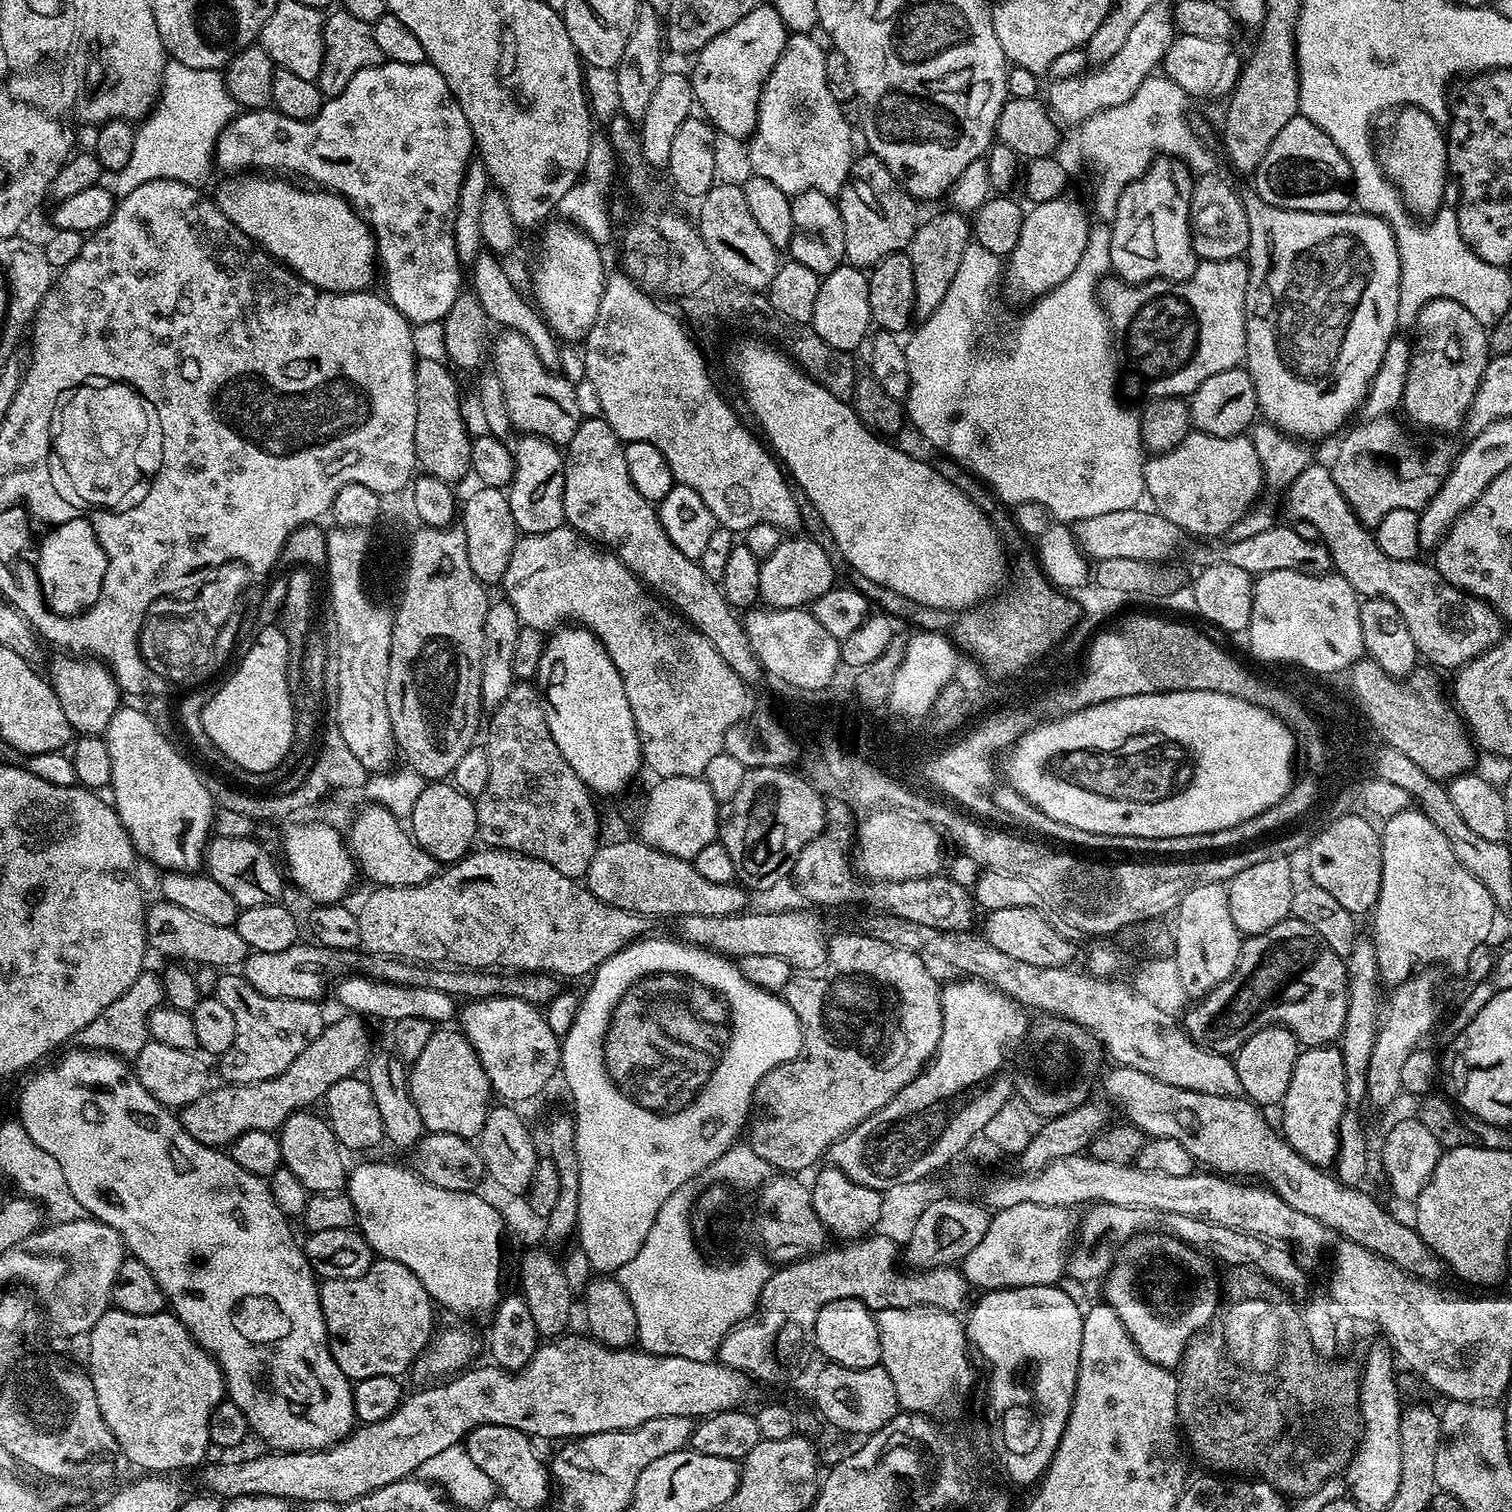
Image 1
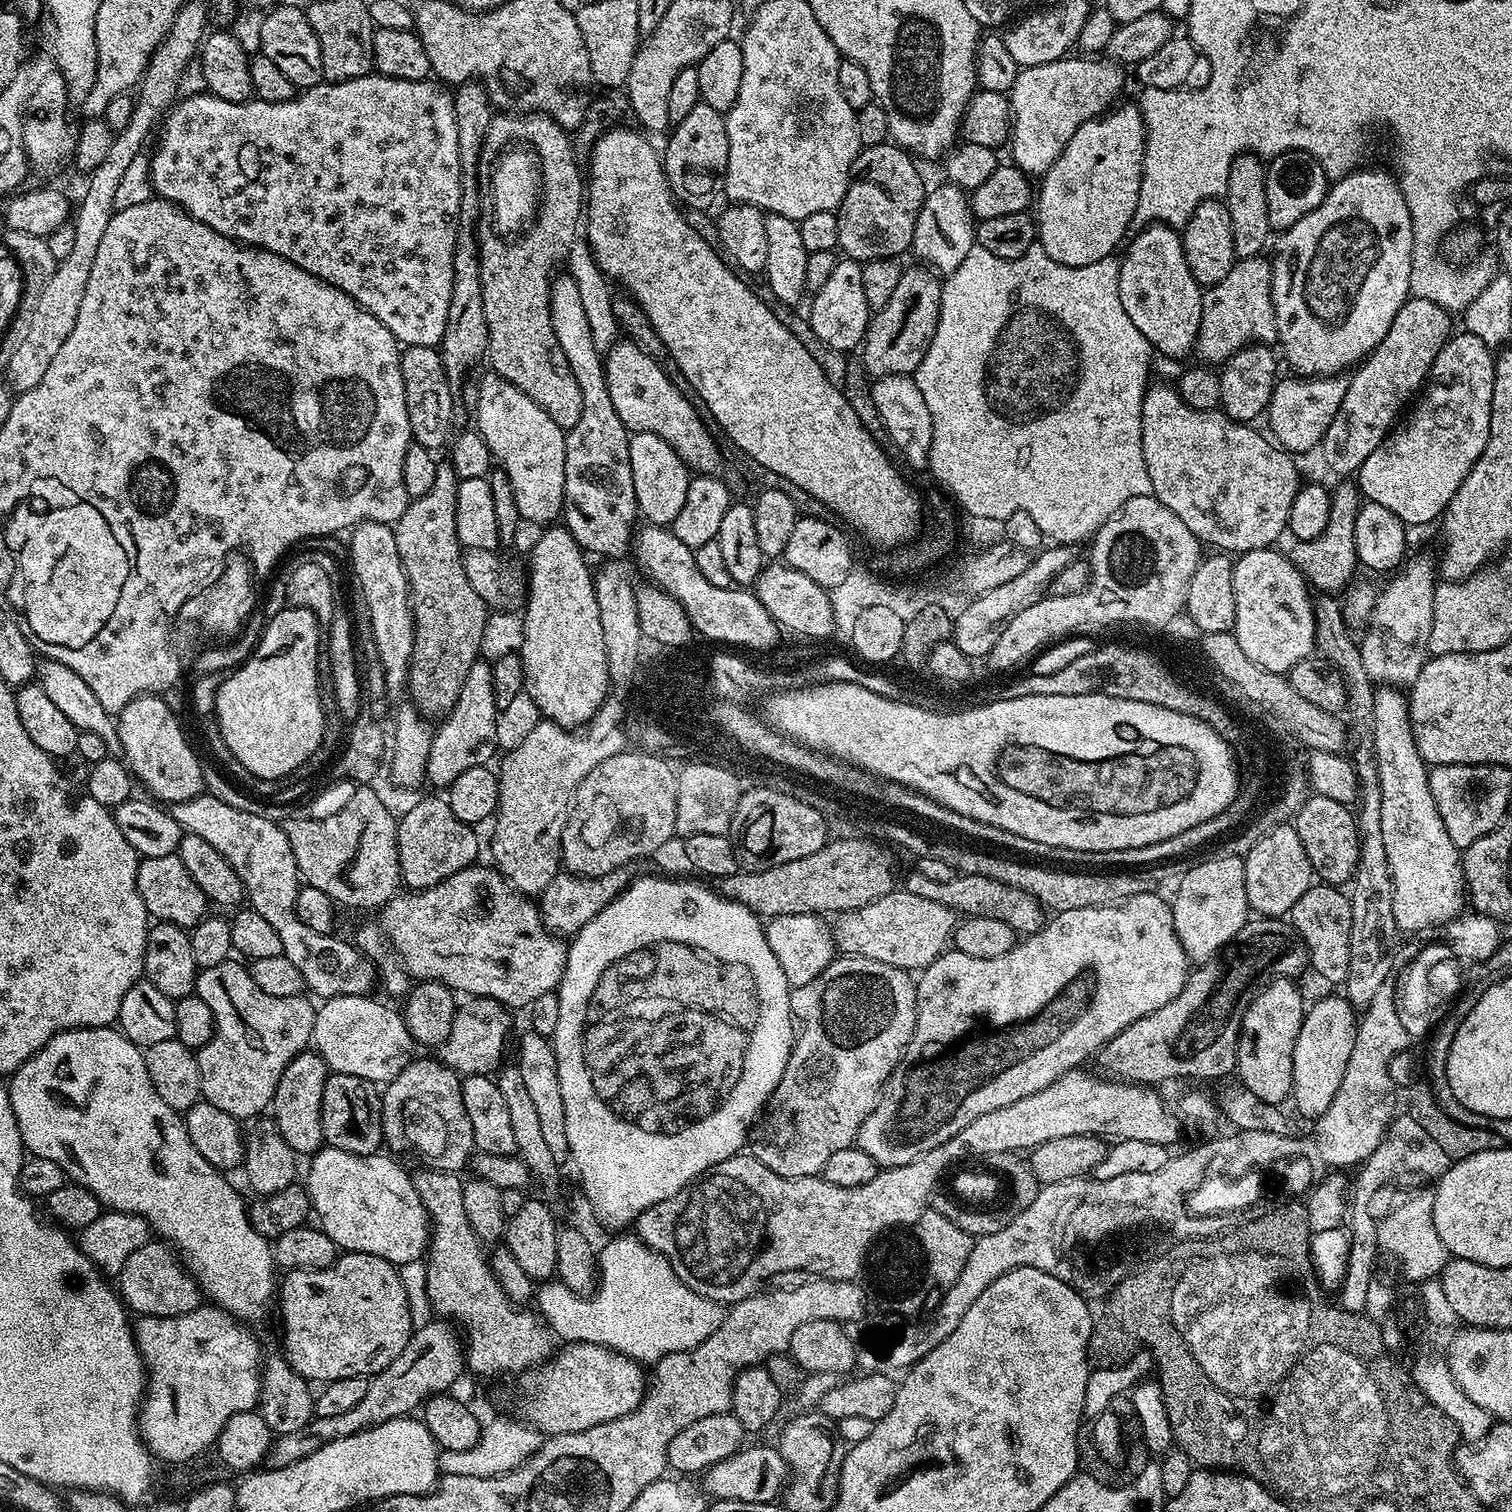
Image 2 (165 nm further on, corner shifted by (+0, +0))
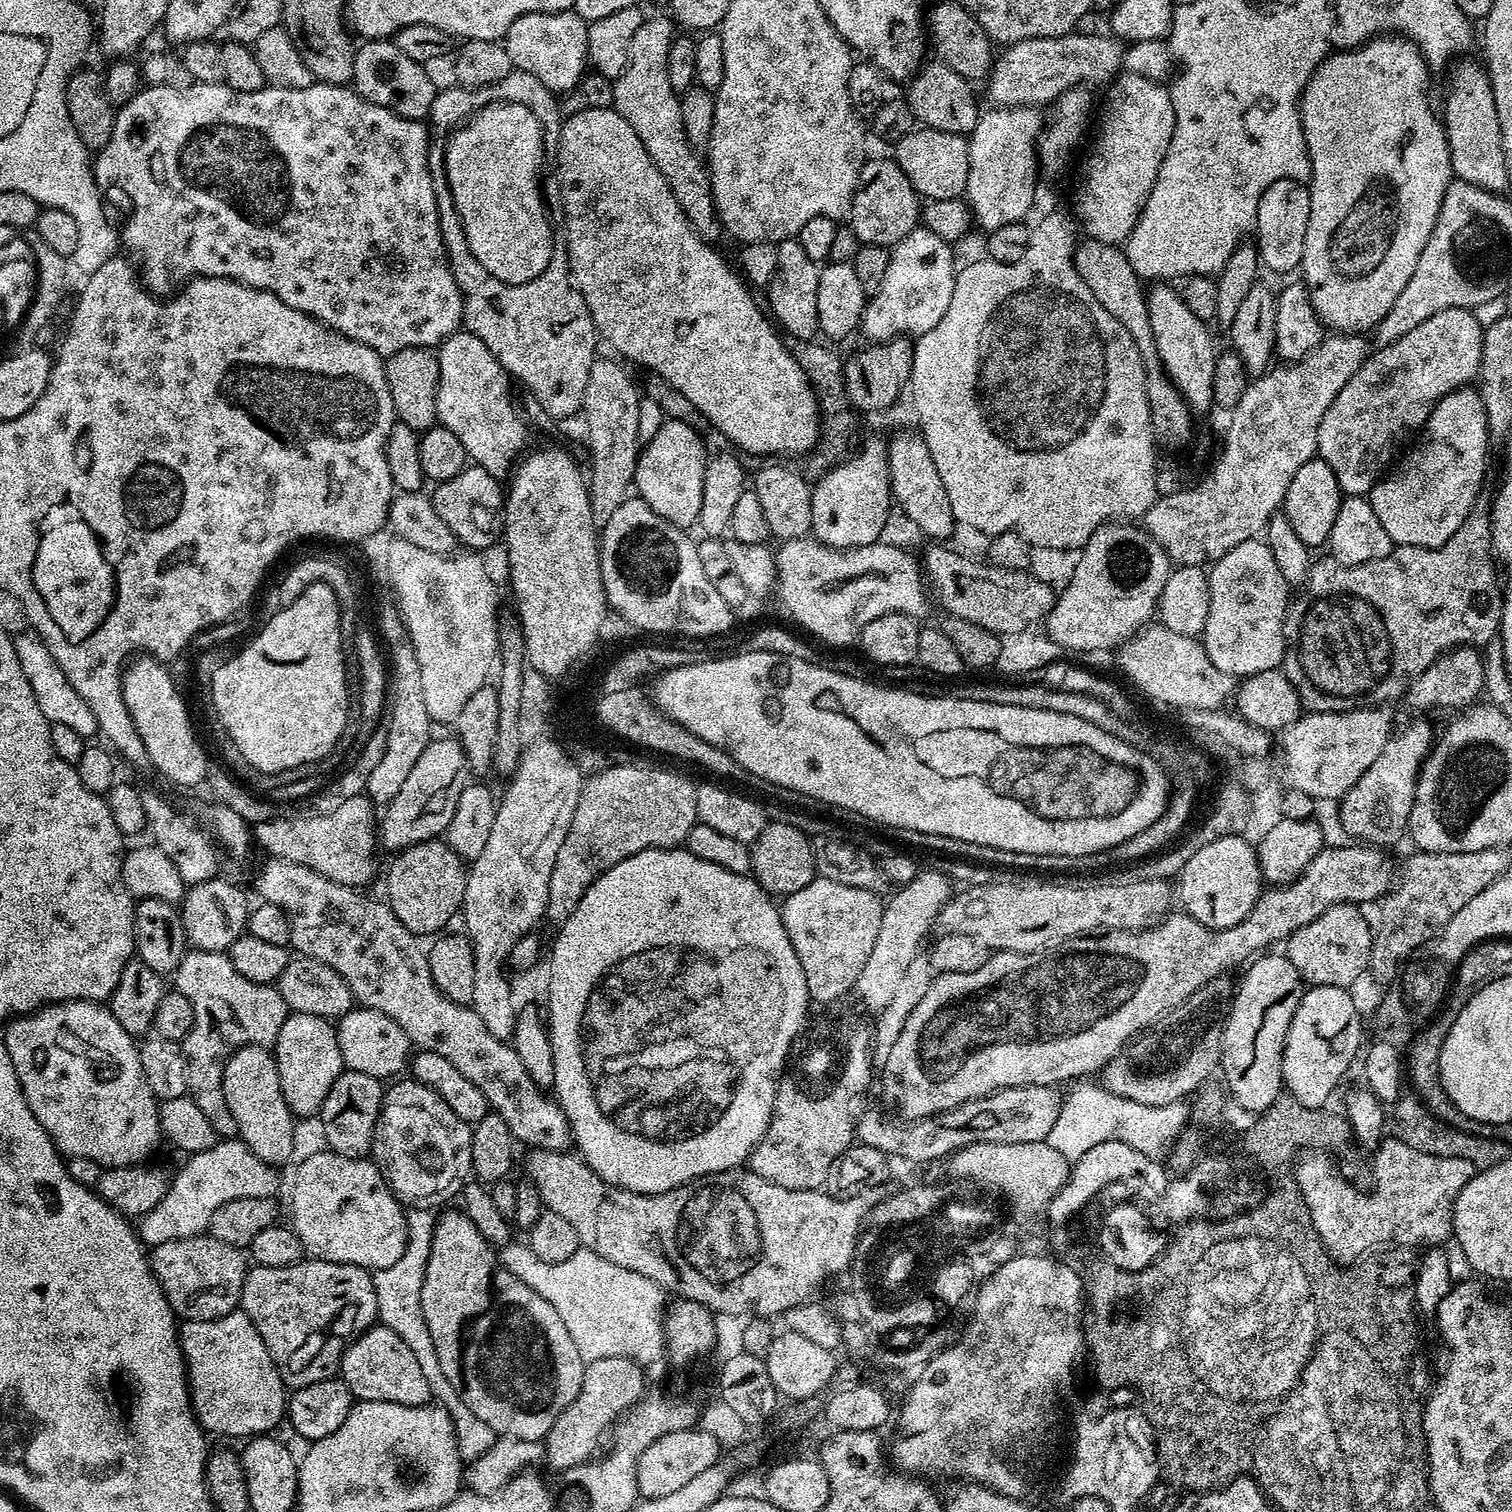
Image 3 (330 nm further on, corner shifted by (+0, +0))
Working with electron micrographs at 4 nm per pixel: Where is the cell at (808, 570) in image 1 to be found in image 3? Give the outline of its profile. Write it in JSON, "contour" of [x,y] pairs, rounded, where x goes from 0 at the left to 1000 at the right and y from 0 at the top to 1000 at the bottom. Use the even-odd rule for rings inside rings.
{"contour":[[[577,288],[571,294],[569,299],[564,298],[563,301],[556,305],[552,310],[548,311],[537,323],[537,351],[536,354],[542,359],[550,362],[567,362],[580,359],[587,341],[591,336],[589,319],[587,313],[587,290]]]}

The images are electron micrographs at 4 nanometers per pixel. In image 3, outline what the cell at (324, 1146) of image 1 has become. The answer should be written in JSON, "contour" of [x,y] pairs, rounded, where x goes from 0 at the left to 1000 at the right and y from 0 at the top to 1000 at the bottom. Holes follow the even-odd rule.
{"contour":[[[193,669],[189,676],[187,676],[187,681],[181,691],[181,700],[187,726],[189,726],[189,731],[196,739],[208,739],[216,729],[216,724],[218,724],[218,718],[221,718],[229,706],[220,675],[199,669]]]}

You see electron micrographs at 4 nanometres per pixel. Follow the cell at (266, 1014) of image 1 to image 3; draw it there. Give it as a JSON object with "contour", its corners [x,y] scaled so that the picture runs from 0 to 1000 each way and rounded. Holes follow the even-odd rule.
{"contour":[[[125,628],[122,630],[120,636],[118,639],[118,642],[115,644],[116,655],[120,656],[123,660],[126,660],[126,665],[128,665],[128,679],[126,681],[126,684],[123,687],[120,688],[120,692],[122,694],[122,698],[124,700],[124,721],[124,724],[126,725],[131,733],[134,734],[134,736],[136,737],[136,740],[139,745],[142,745],[144,752],[146,753],[153,753],[157,751],[156,743],[155,739],[152,737],[152,734],[149,731],[149,724],[148,723],[148,706],[149,702],[153,698],[158,694],[158,693],[162,693],[165,690],[169,690],[171,693],[179,694],[182,691],[184,684],[187,681],[187,676],[189,676],[189,673],[192,671],[191,667],[189,665],[189,663],[187,660],[187,657],[179,651],[169,651],[165,649],[165,647],[160,647],[160,644],[157,644],[157,642],[155,642],[155,639],[151,636],[150,632],[147,630],[131,630],[129,628]]]}

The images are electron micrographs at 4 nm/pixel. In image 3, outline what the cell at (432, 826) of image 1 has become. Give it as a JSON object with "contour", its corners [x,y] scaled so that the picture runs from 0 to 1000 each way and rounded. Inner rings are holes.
{"contour":[[[293,555],[280,556],[278,558],[274,558],[266,563],[263,563],[259,567],[259,572],[257,574],[257,593],[255,597],[261,602],[263,610],[269,612],[273,619],[276,620],[285,620],[286,618],[291,618],[299,608],[299,605],[305,603],[308,591],[308,583],[310,577],[308,569],[305,569],[303,564],[297,560]]]}

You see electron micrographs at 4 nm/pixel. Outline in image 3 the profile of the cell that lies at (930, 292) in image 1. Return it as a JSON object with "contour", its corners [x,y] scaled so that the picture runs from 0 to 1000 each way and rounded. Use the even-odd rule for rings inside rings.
{"contour":[[[593,222],[590,225],[577,226],[571,229],[574,230],[562,236],[558,241],[557,256],[562,268],[567,273],[585,272],[597,259],[599,261],[601,256],[604,242],[604,228],[603,224]]]}

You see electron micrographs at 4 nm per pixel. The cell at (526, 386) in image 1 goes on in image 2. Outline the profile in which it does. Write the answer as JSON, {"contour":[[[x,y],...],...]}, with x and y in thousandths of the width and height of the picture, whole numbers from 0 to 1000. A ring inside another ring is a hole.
{"contour":[[[352,73],[352,73],[350,73],[349,75],[328,75],[328,76],[326,76],[325,80],[324,81],[324,86],[323,87],[323,88],[321,89],[321,91],[320,92],[319,103],[321,104],[325,103],[325,103],[326,103],[325,104],[327,104],[329,103],[329,101],[330,101],[331,100],[331,99],[333,99],[334,97],[334,96],[333,97],[333,95],[335,95],[335,93],[350,93],[350,94],[352,95],[352,95],[351,95],[351,95],[349,95],[349,95],[351,96],[351,100],[353,101],[353,103],[356,106],[357,123],[358,123],[359,129],[358,129],[356,131],[356,138],[354,142],[353,147],[351,149],[351,150],[350,150],[349,151],[348,155],[345,155],[343,157],[341,157],[341,158],[345,157],[345,159],[341,159],[339,160],[339,161],[335,161],[335,160],[333,159],[335,158],[334,158],[334,157],[333,155],[329,155],[328,151],[326,150],[326,149],[325,147],[322,147],[322,148],[318,147],[317,149],[316,161],[317,163],[317,183],[319,184],[319,205],[320,205],[321,206],[321,216],[323,216],[323,231],[321,233],[321,238],[323,238],[323,239],[325,240],[325,241],[323,241],[325,245],[327,246],[328,248],[331,249],[333,251],[337,251],[337,253],[338,254],[339,254],[340,255],[341,255],[343,257],[343,258],[345,258],[345,261],[348,261],[351,265],[354,266],[356,267],[356,269],[358,269],[358,271],[361,271],[361,274],[364,274],[364,276],[366,276],[366,279],[369,279],[369,282],[370,283],[375,284],[380,282],[380,279],[382,279],[382,276],[385,274],[385,258],[382,258],[382,253],[380,253],[380,247],[377,245],[377,239],[374,239],[374,234],[372,234],[372,229],[369,229],[369,224],[366,221],[366,216],[364,213],[364,189],[365,188],[365,184],[366,182],[366,178],[365,178],[365,177],[366,177],[367,175],[370,173],[370,172],[370,172],[370,174],[375,173],[376,166],[377,165],[378,161],[382,159],[382,155],[381,155],[381,147],[382,147],[383,146],[384,147],[384,146],[385,146],[385,133],[387,132],[387,130],[388,130],[388,119],[387,119],[387,117],[385,116],[384,109],[384,109],[384,111],[382,109],[381,109],[381,108],[382,108],[382,104],[378,97],[378,90],[376,89],[376,88],[373,85],[373,84],[371,83],[371,82],[370,82],[369,81],[366,81],[366,78],[364,78],[362,77],[362,74],[355,74],[354,73]]]}

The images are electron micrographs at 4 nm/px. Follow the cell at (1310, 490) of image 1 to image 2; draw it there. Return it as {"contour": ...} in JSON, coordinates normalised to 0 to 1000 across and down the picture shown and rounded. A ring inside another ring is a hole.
{"contour":[[[760,253],[759,258],[757,260],[757,265],[755,266],[755,303],[758,303],[758,311],[761,313],[762,327],[767,330],[769,335],[772,335],[789,351],[793,358],[797,360],[802,360],[804,362],[802,363],[810,366],[819,366],[833,362],[842,362],[845,359],[843,357],[847,354],[850,354],[853,343],[853,335],[856,335],[856,329],[860,326],[861,322],[860,312],[857,310],[856,306],[854,305],[856,304],[849,296],[842,293],[835,285],[834,285],[835,286],[830,286],[828,282],[827,280],[814,278],[807,271],[798,272],[798,271],[791,271],[790,269],[784,269],[784,266],[774,253]]]}

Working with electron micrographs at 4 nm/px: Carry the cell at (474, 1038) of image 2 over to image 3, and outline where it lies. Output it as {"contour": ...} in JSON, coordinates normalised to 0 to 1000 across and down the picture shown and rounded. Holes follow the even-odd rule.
{"contour":[[[240,665],[233,667],[228,672],[224,673],[222,677],[223,688],[224,693],[226,694],[226,698],[228,706],[232,708],[239,710],[244,710],[251,714],[255,714],[255,713],[263,712],[265,708],[268,708],[271,704],[272,698],[272,690],[269,684],[260,674],[255,673],[252,669],[248,669],[247,667],[242,667]]]}

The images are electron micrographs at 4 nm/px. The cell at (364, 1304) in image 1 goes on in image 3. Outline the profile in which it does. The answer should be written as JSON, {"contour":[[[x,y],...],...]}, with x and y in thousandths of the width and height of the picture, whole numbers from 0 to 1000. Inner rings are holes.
{"contour":[[[202,832],[194,837],[165,838],[160,848],[159,865],[168,874],[171,882],[173,882],[173,888],[176,888],[176,893],[179,893],[179,898],[191,919],[220,912],[228,892],[249,875],[250,856],[246,845],[247,842],[239,837],[208,832]]]}

